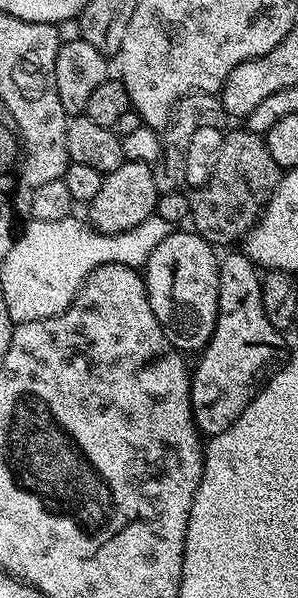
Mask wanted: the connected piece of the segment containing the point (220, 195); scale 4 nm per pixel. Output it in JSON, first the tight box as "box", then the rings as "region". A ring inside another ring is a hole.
{"box":[189,127,280,247],"region":[[[246,127],[225,134],[215,153],[207,182],[190,194],[189,221],[195,224],[192,225],[194,232],[215,247],[231,247],[234,241],[235,244],[242,242],[273,195],[280,176],[279,165],[273,163],[273,155],[269,155],[267,142],[260,134],[250,133]]]}

